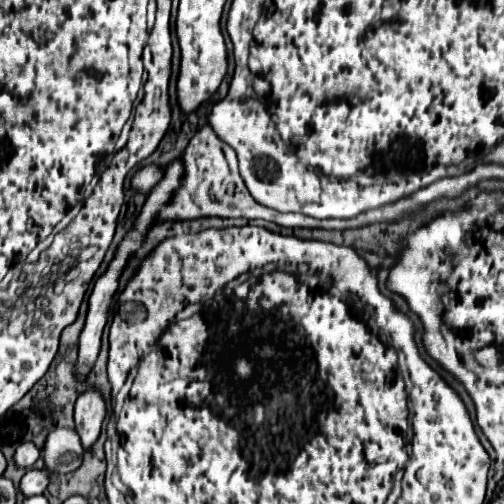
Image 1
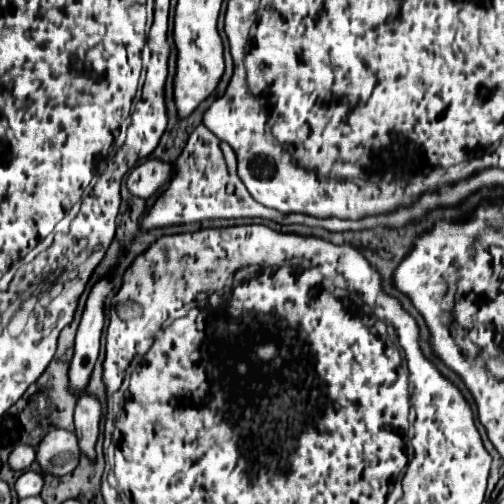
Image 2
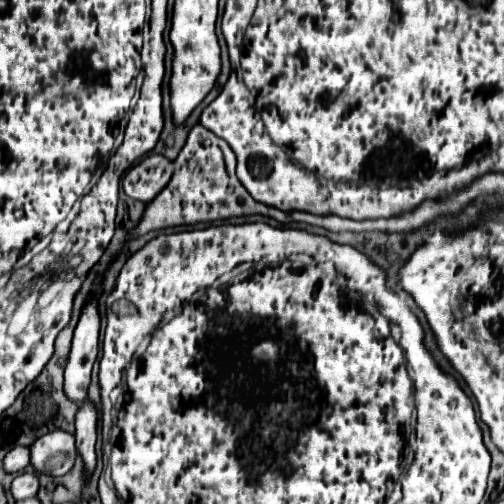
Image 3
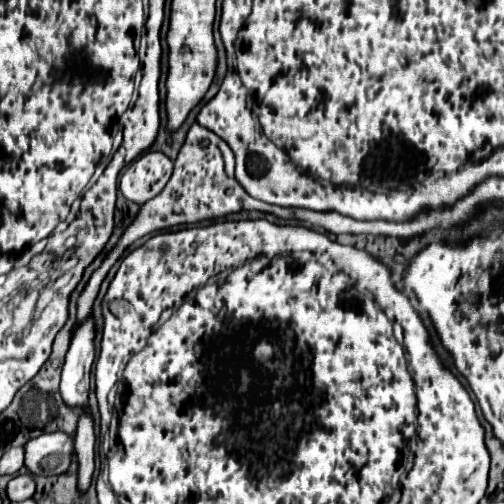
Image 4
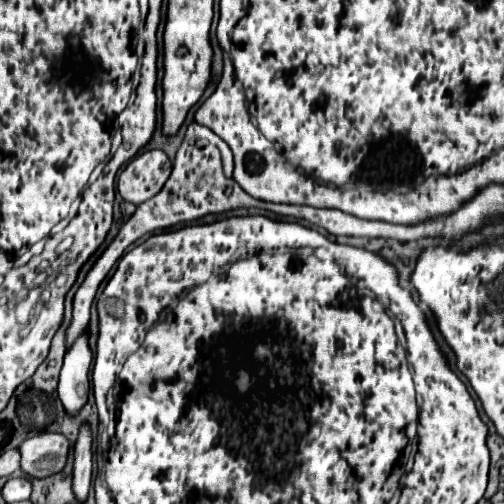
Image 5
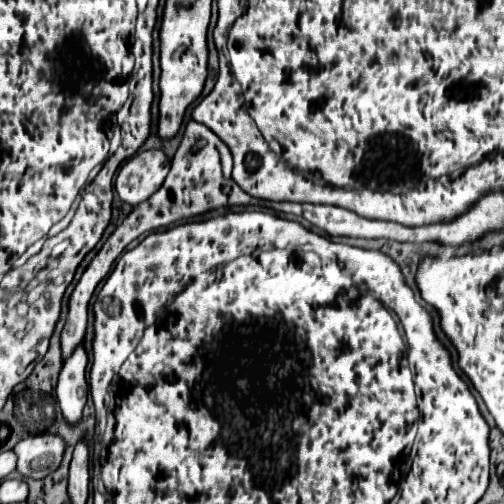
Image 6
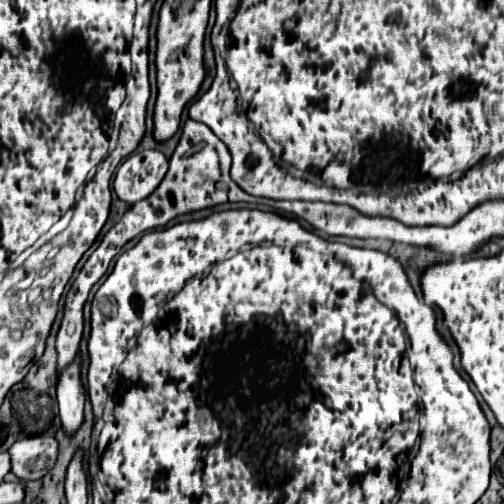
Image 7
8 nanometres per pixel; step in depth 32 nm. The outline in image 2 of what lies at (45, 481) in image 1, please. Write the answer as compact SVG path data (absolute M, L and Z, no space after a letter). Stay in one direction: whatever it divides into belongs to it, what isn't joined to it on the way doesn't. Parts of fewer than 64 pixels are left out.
M32 470L24 472L14 484L14 490L18 492L20 498L36 496L42 492L42 488L44 488L44 476L40 472L32 472Z

